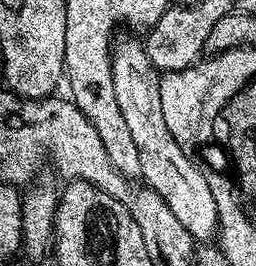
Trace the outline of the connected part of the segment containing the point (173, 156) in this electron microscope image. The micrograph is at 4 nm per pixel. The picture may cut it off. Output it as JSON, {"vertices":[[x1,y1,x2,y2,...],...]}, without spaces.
{"vertices":[[118,38,113,44,112,52,111,75,115,81,115,97,127,120,135,149,139,149,140,178,144,186,155,189,155,193,159,193,159,197,163,197,163,201,171,205,171,213,175,213,175,218,183,224,187,233,191,233,194,241,209,239,212,235,214,238,219,228,211,185,207,185,205,172,187,153,183,153,183,149,179,149,179,141,175,141,171,129,167,129,163,101,159,101,161,75,154,67,151,57,147,57,144,42,140,38]]}

